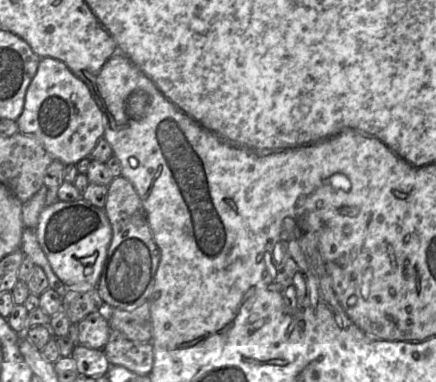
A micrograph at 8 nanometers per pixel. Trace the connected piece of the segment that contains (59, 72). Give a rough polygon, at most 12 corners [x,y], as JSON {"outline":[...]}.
{"outline":[[40,59],[16,122],[75,165],[104,135],[88,85]]}

